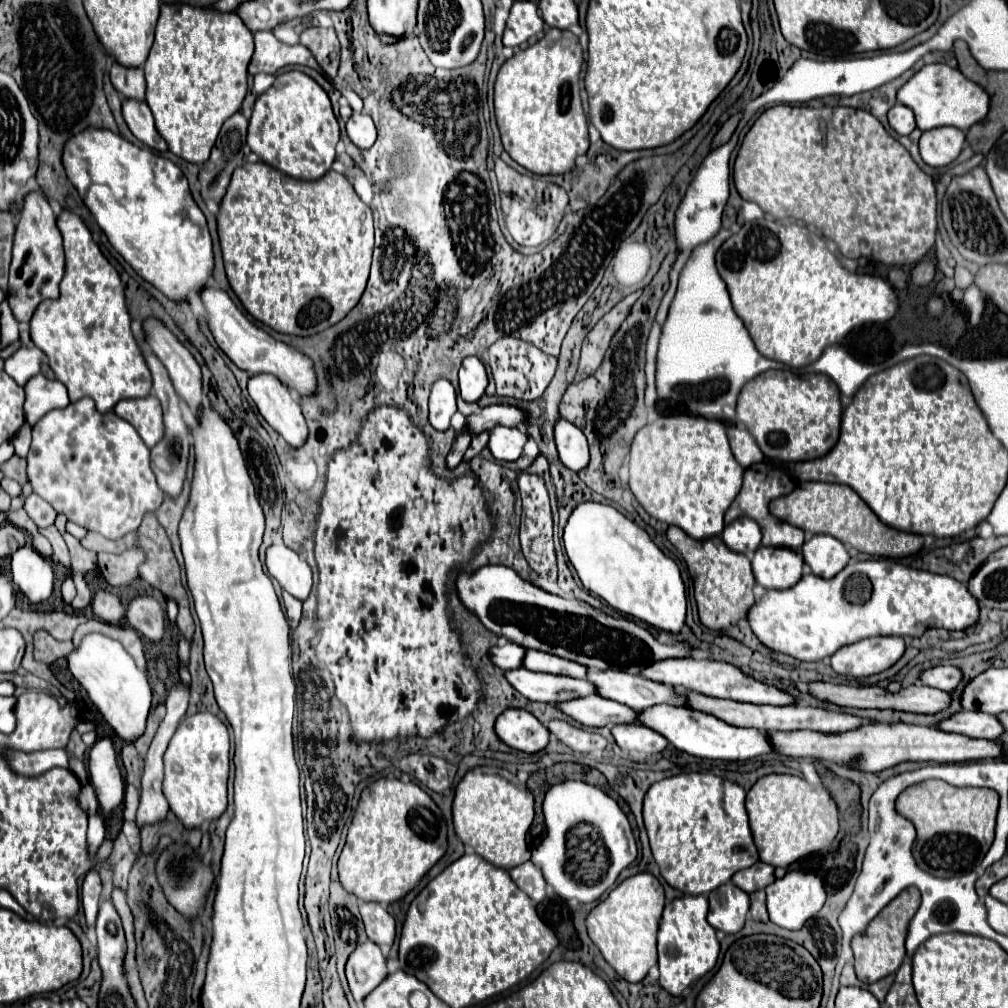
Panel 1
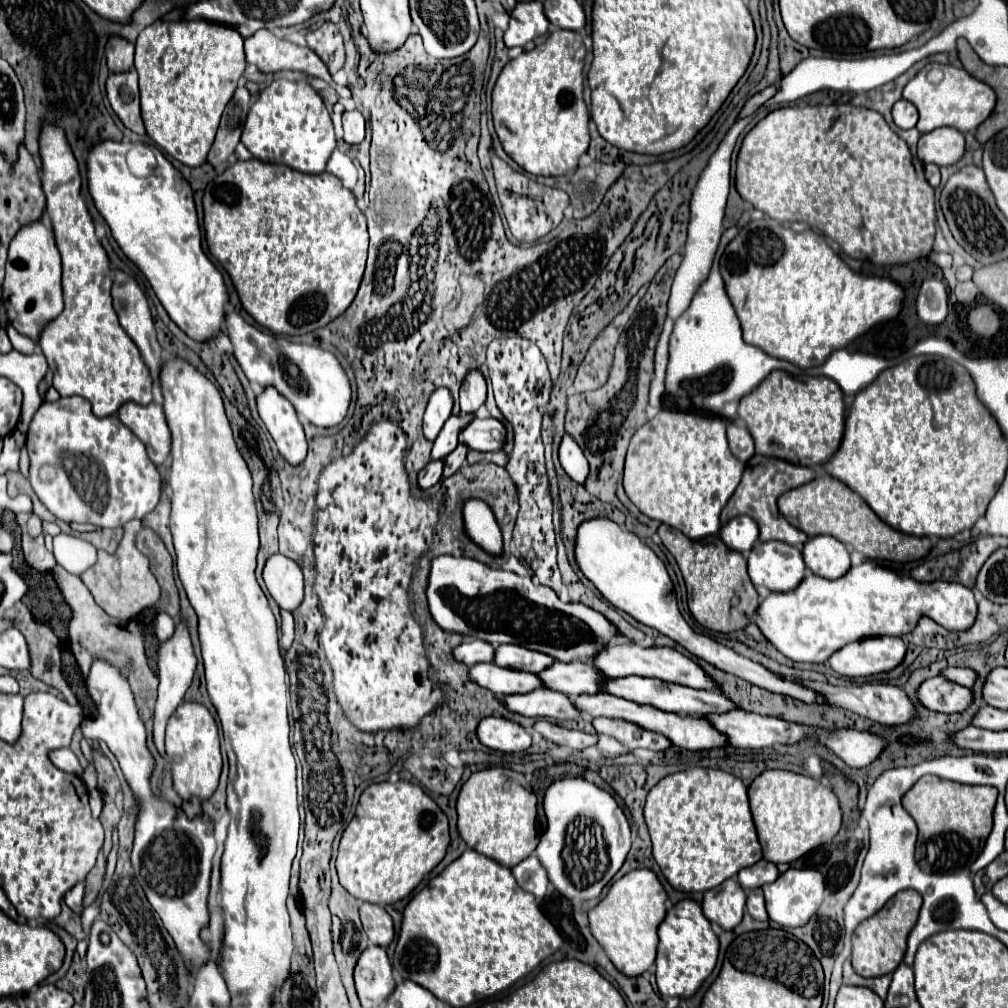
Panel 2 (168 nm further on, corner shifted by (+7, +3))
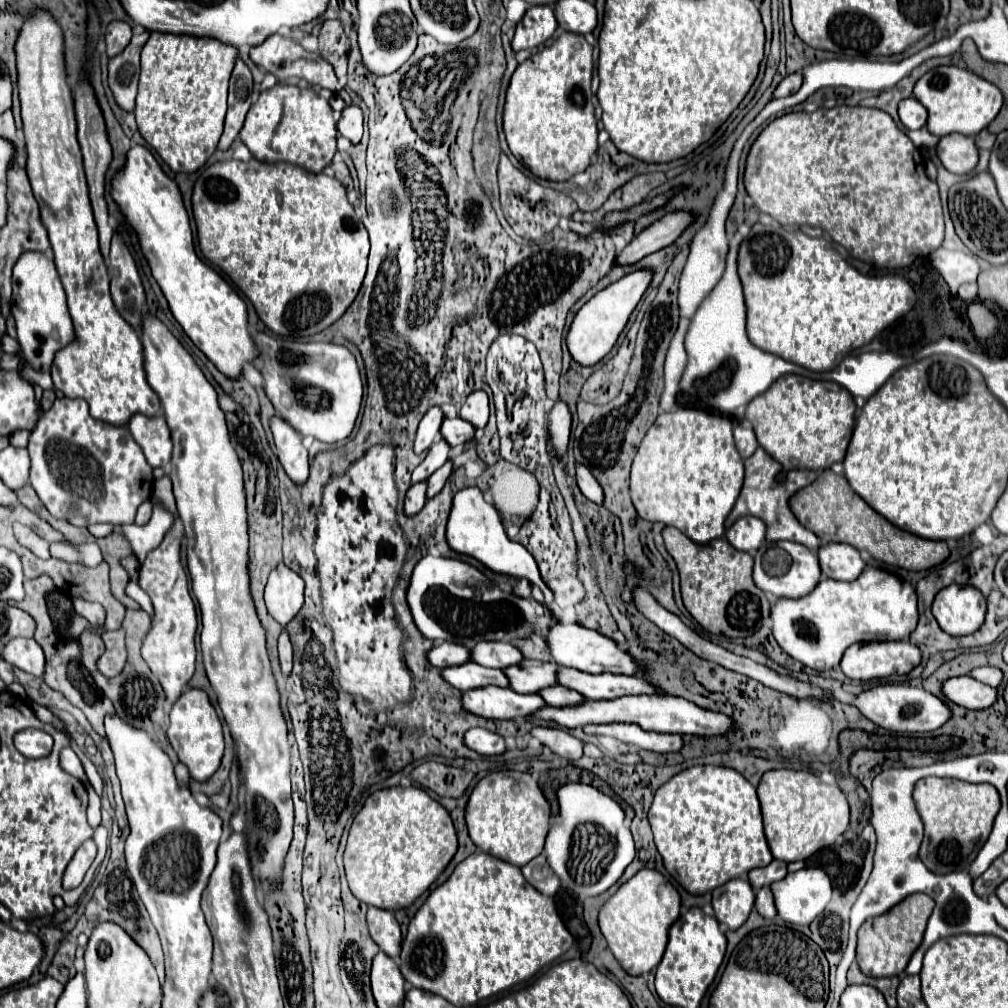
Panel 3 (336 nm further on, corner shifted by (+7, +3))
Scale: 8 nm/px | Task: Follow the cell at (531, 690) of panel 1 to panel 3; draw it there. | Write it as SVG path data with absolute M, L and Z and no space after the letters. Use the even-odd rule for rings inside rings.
M468 661L464 665L456 667L446 667L442 669L442 677L456 689L460 691L472 691L478 687L488 687L488 685L498 685L498 687L508 687L510 681L504 671L500 669L488 669L482 667L474 661Z

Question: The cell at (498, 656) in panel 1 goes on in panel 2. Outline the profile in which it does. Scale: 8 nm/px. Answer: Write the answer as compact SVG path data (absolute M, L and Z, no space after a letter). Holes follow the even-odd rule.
M464 641L460 643L454 651L452 651L454 659L458 663L464 663L464 665L476 665L476 663L490 663L494 659L494 647L486 641Z

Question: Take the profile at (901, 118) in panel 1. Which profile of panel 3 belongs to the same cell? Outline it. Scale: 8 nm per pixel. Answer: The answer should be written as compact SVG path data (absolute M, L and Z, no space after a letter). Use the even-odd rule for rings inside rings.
M908 97L908 99L902 99L900 105L898 105L898 115L900 115L900 121L908 127L908 129L920 129L926 125L926 109L922 107L920 101L916 101L914 97Z

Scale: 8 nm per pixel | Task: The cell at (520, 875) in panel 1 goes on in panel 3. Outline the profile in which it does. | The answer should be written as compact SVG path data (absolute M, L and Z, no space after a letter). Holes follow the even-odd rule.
M544 853L534 857L528 865L524 865L522 873L524 873L524 879L542 895L554 895L560 887L560 881L556 873L550 869L550 865L546 863Z

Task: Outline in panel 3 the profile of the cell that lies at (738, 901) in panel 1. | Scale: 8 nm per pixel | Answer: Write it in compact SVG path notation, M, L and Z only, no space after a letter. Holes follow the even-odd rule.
M738 877L712 891L712 907L718 923L726 923L728 929L738 929L750 915L754 905L752 885Z

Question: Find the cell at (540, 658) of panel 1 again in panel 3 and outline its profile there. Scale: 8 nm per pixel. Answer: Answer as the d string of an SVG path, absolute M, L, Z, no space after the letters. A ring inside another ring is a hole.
M480 641L472 649L472 661L476 661L482 667L492 669L506 669L510 665L518 665L524 661L524 655L518 647L512 643L500 643L500 641Z

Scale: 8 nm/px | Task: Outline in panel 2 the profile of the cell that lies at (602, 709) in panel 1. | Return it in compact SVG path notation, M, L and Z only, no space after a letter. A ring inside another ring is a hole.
M534 689L530 693L516 693L506 695L500 699L502 705L518 715L524 717L538 717L538 719L578 719L580 713L570 705L570 697L562 693L554 693L550 689Z

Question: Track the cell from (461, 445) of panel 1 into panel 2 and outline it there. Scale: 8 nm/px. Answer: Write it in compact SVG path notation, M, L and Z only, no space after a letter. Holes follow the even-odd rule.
M430 461L420 473L418 473L418 487L420 489L430 489L432 485L436 485L442 477L442 469L444 463L442 461Z

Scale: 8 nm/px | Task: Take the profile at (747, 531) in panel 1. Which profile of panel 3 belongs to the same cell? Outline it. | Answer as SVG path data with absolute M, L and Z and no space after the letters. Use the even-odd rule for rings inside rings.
M752 515L740 517L728 531L726 531L726 539L730 541L732 547L736 547L738 551L746 551L746 553L754 553L760 543L764 541L764 533L766 533L766 525Z

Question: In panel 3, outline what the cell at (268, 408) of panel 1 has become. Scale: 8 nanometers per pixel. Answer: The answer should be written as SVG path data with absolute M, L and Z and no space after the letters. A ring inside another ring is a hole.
M274 415L270 419L270 429L274 435L278 459L294 483L304 483L308 479L308 451L302 445L300 433L282 417Z

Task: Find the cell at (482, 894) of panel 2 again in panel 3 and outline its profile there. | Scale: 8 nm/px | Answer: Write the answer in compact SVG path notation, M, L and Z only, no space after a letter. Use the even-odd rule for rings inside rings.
M476 851L458 863L452 875L426 897L424 905L410 919L408 933L402 941L400 971L414 987L436 993L456 1007L466 1007L526 981L538 969L566 953L572 943L574 939L562 923L552 897L540 895L526 883L518 867L484 851Z

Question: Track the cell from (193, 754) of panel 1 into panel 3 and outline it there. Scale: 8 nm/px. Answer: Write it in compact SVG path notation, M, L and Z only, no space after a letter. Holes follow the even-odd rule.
M188 689L178 697L178 701L172 705L170 711L170 727L168 727L168 739L174 747L180 763L184 763L190 771L190 777L194 781L208 781L220 767L222 753L224 753L224 737L222 737L222 725L214 711L214 707L208 701L208 695L200 689Z

